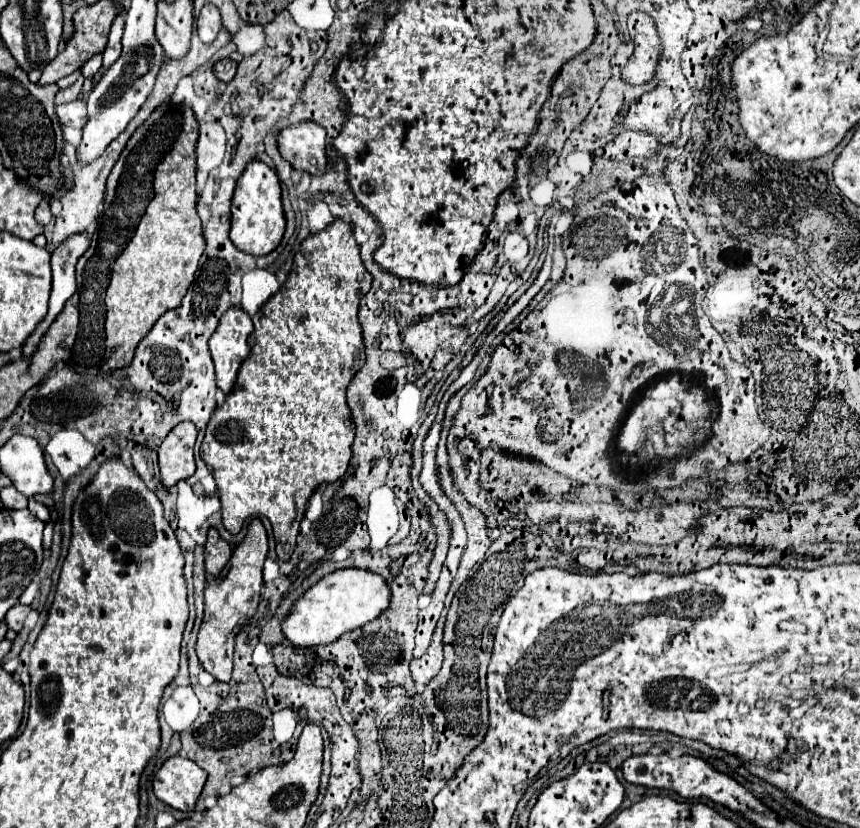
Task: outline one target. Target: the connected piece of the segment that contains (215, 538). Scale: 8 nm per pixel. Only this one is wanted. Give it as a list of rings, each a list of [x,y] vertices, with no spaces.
[[[212,527],[208,531],[208,541],[206,541],[206,553],[204,553],[204,561],[206,561],[206,571],[214,577],[220,575],[220,571],[224,569],[224,565],[228,563],[230,555],[232,555],[232,547],[218,535],[218,531]]]

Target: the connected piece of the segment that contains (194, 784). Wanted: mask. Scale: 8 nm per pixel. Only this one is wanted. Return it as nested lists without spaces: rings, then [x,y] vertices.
[[[174,755],[162,763],[152,781],[154,795],[166,805],[192,811],[200,791],[206,783],[206,771],[200,769],[192,759]]]

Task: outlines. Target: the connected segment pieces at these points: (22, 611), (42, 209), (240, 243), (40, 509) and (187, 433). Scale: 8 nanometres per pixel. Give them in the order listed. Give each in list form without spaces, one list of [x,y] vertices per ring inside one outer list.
[[[14,605],[14,609],[10,609],[10,613],[6,613],[6,625],[12,629],[12,631],[20,631],[22,629],[22,625],[24,625],[24,619],[26,619],[26,615],[30,613],[30,607],[26,607],[26,605]]]
[[[43,199],[40,205],[36,208],[35,217],[42,226],[46,226],[53,218],[48,199]]]
[[[254,159],[236,181],[234,197],[232,197],[232,225],[230,225],[230,239],[232,243],[250,255],[268,255],[274,251],[284,235],[286,219],[282,209],[280,197],[280,179],[274,169],[266,163]]]
[[[30,497],[30,507],[28,507],[30,511],[32,511],[32,515],[34,517],[38,517],[40,521],[48,521],[48,517],[50,517],[50,513],[48,513],[48,507],[46,505],[42,505],[42,503],[38,503],[38,501],[34,501],[32,497]]]
[[[186,421],[176,425],[158,447],[164,487],[172,487],[194,473],[196,469],[194,451],[192,451],[194,441],[196,441],[196,427],[194,423]]]

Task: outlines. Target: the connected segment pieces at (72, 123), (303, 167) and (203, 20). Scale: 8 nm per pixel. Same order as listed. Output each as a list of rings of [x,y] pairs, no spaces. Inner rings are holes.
[[[76,99],[72,103],[64,103],[64,105],[58,105],[56,107],[56,115],[58,115],[58,121],[64,125],[64,127],[76,127],[76,129],[82,129],[88,115],[86,115],[86,103]]]
[[[300,121],[278,131],[278,151],[294,169],[312,175],[326,171],[326,131],[314,121]]]
[[[206,3],[200,11],[200,17],[196,21],[196,31],[202,43],[212,43],[218,35],[222,27],[222,19],[220,19],[220,11],[214,9],[212,3]]]

